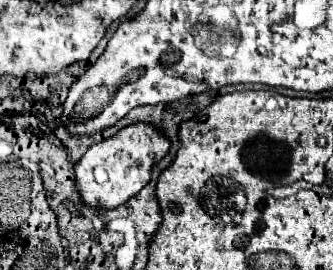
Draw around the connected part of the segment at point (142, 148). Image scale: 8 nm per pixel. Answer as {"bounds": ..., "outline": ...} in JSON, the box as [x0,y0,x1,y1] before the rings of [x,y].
{"bounds":[75,122,169,212],"outline":[[[141,122],[125,126],[115,136],[93,144],[75,164],[75,188],[81,194],[81,202],[101,212],[125,204],[151,180],[151,166],[159,162],[167,150],[169,140],[165,134]]]}

